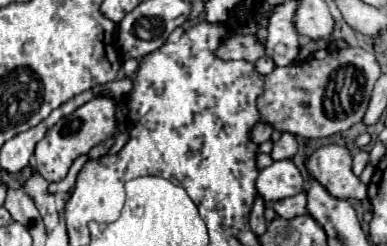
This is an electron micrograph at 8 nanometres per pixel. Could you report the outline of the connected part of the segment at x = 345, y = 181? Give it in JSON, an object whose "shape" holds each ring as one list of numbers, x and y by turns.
{"shape":[[324,145,308,161,310,175,336,199,366,199,366,185,352,173,352,155,346,147]]}

